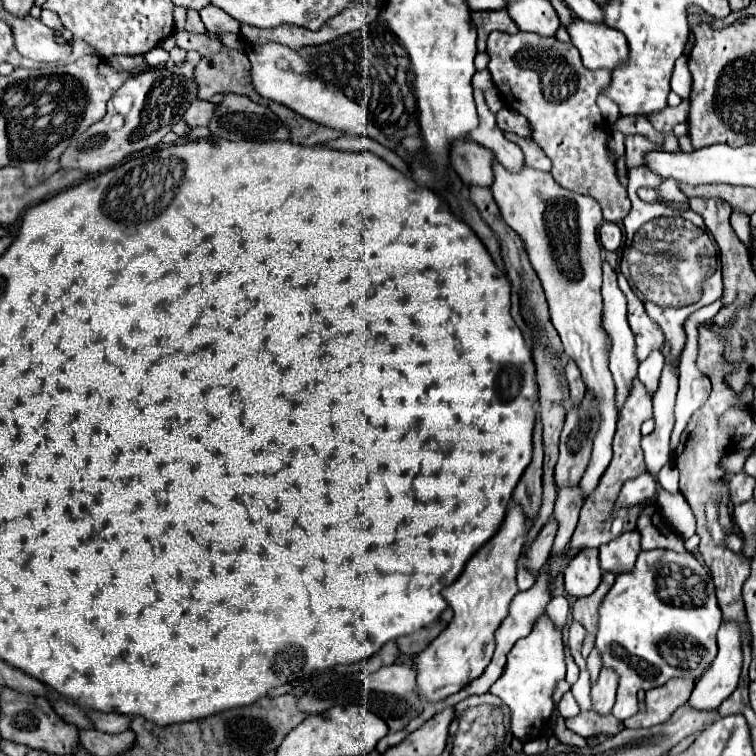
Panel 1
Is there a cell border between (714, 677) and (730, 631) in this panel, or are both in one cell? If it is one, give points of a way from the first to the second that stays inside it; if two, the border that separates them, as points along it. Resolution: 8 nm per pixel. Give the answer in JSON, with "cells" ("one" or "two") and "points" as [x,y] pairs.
{"cells":"one","points":[[725,654]]}

